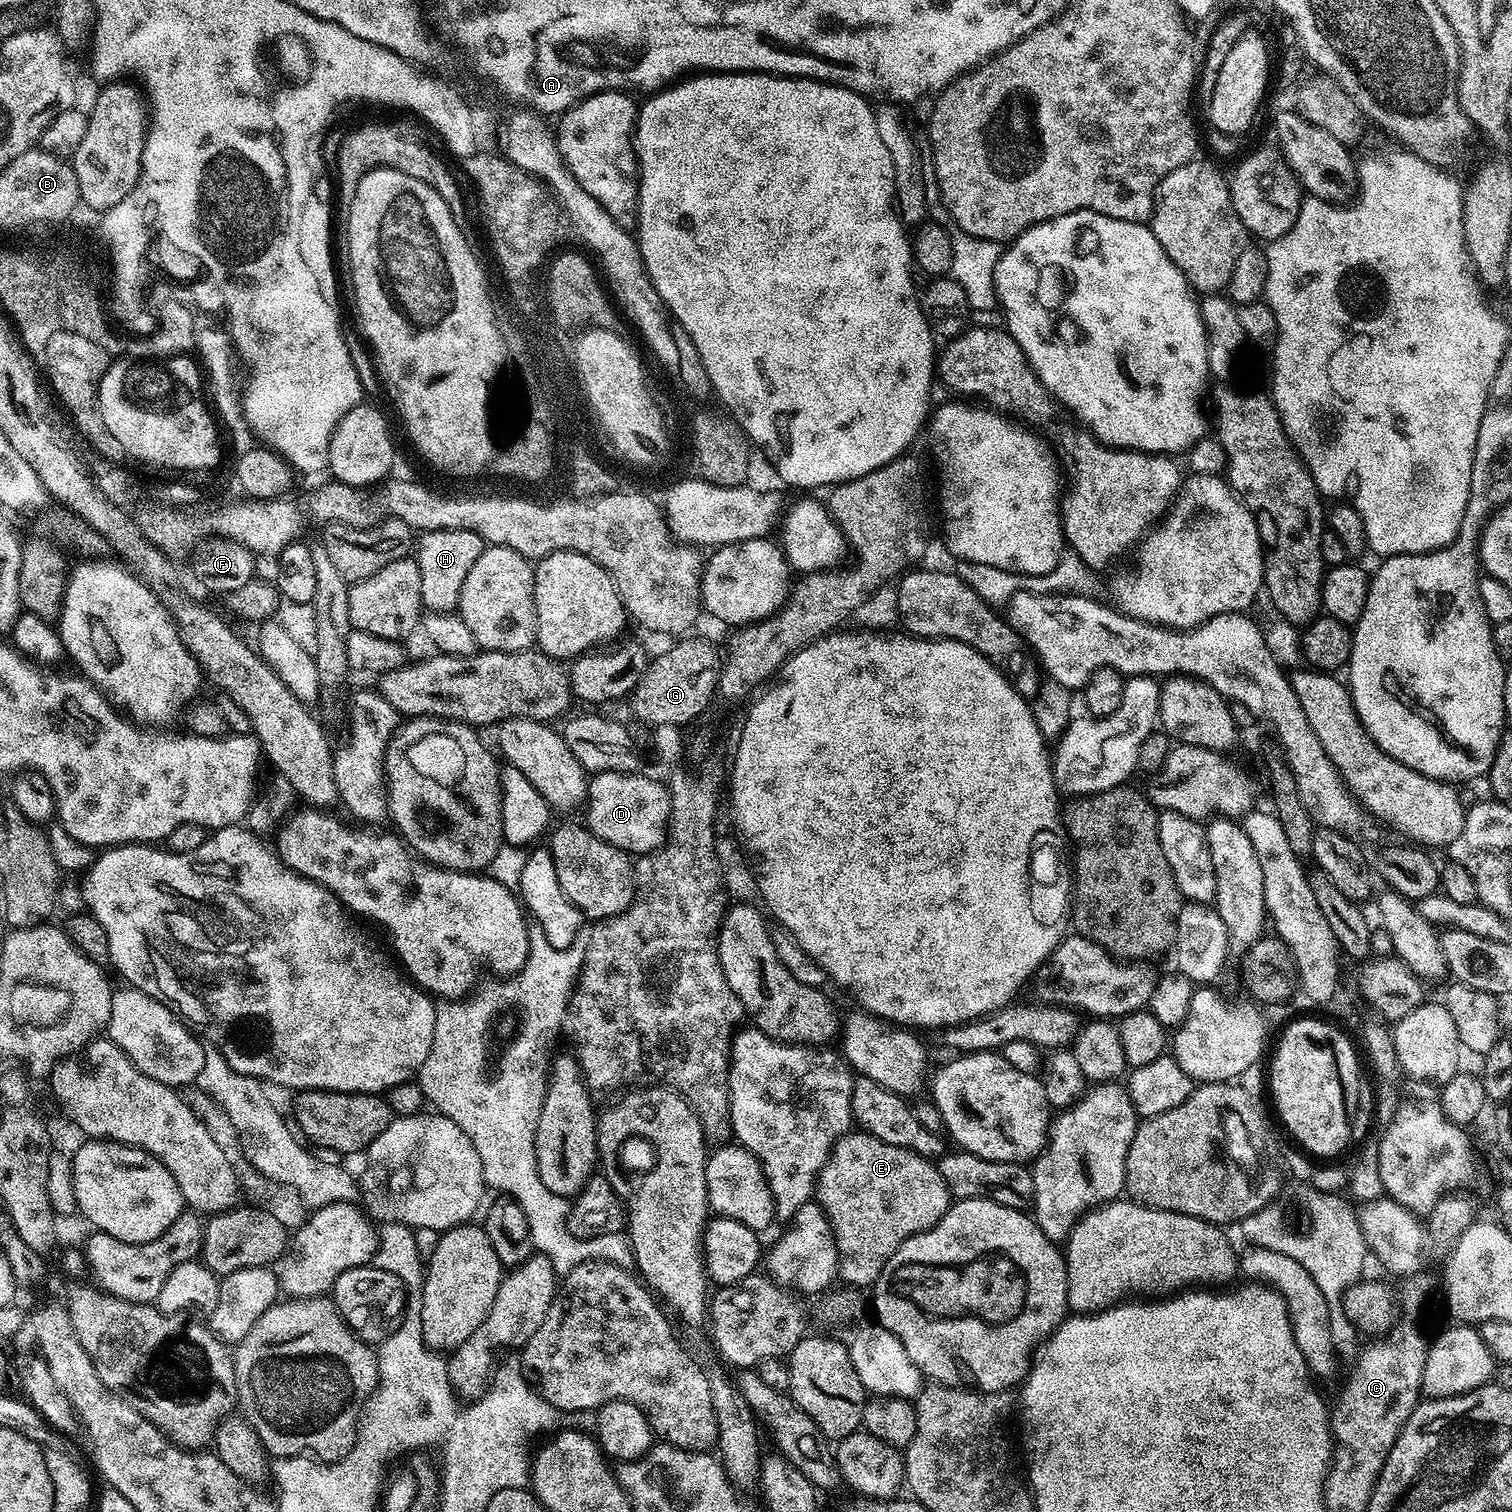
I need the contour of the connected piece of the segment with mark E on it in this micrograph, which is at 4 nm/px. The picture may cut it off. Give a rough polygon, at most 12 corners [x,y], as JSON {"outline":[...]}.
{"outline":[[849,1131],[816,1185],[838,1276],[871,1289],[948,1212],[929,1157]]}

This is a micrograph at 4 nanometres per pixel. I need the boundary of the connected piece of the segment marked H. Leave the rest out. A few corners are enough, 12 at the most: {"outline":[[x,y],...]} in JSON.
{"outline":[[434,530],[414,544],[421,605],[456,612],[484,540]]}

